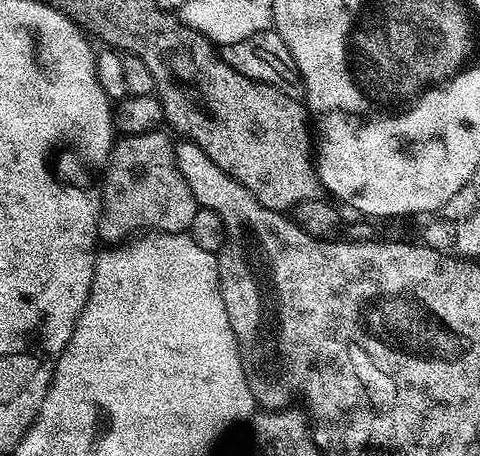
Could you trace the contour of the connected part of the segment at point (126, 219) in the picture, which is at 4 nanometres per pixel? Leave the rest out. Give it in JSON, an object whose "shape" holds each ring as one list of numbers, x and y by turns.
{"shape":[[154,129,145,134,126,134,115,139,112,155,102,175,98,235,101,243,124,244,141,232,183,234,191,231,198,207,176,167,173,139,160,133,159,129]]}

